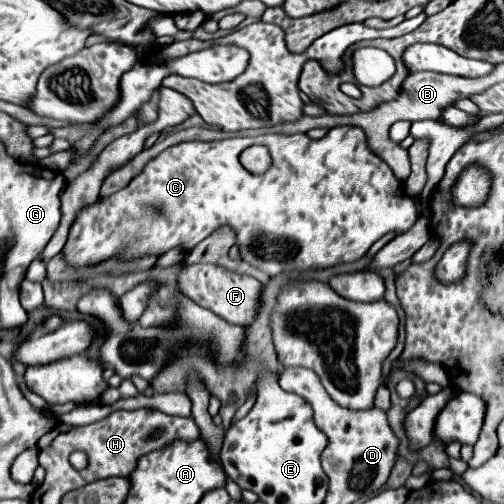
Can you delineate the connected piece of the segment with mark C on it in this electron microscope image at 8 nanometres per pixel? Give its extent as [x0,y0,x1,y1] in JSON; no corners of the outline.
[63,126,415,276]

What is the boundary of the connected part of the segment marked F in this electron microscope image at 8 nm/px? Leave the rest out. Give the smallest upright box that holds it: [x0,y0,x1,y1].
[179,264,261,326]

